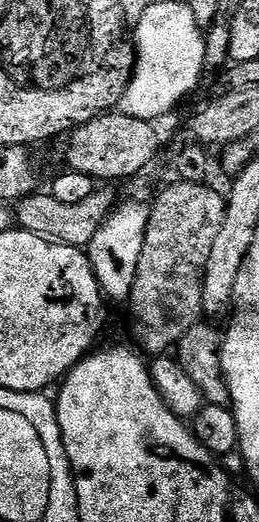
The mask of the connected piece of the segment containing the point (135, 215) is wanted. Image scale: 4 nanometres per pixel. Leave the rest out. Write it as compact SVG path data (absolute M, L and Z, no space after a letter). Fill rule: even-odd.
M119 202L96 233L96 237L92 237L88 248L90 268L94 271L94 278L98 280L100 291L107 300L129 300L136 265L142 252L143 233L149 219L150 207L147 204Z

